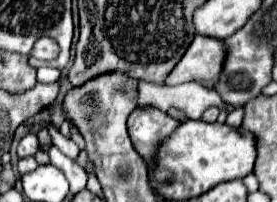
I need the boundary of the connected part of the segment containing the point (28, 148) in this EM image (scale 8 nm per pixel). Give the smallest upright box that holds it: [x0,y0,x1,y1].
[17,134,39,158]

